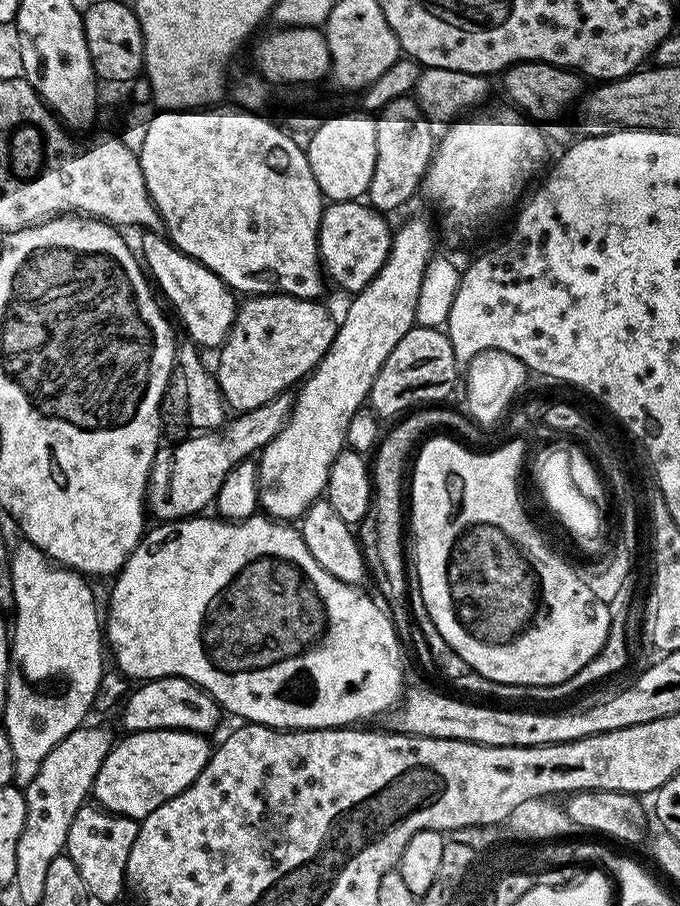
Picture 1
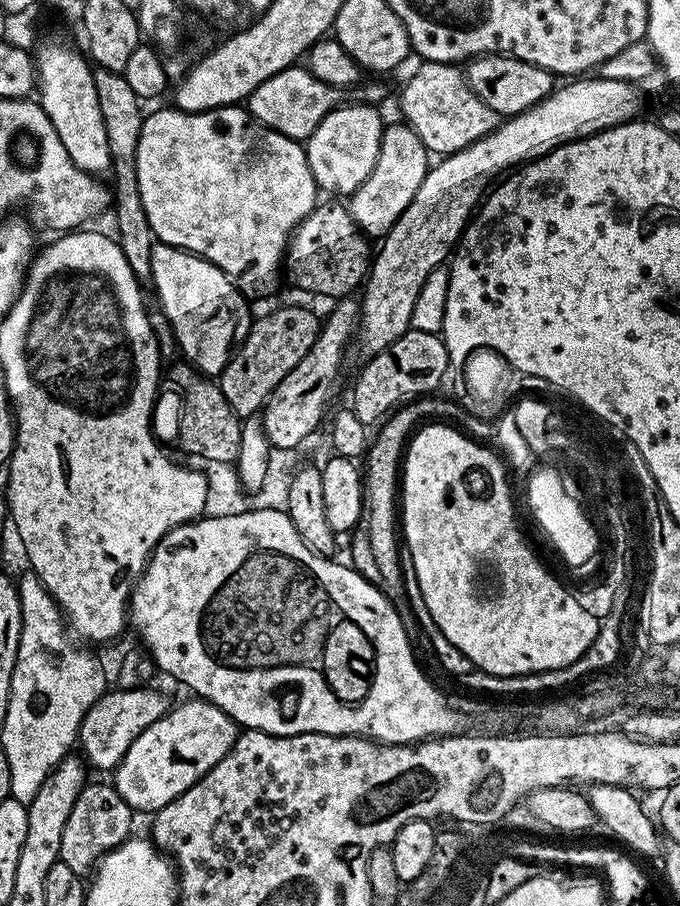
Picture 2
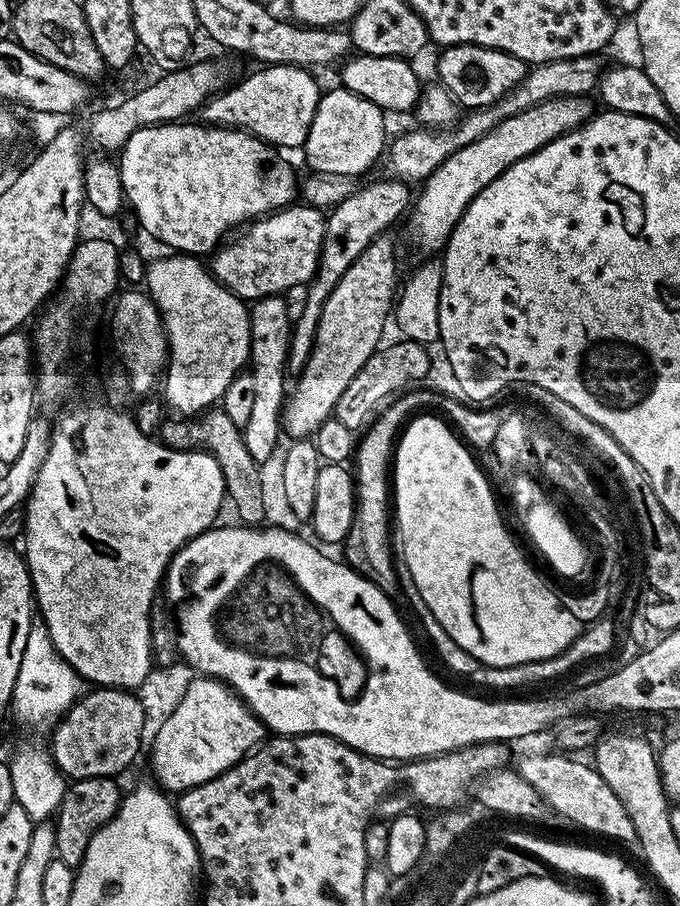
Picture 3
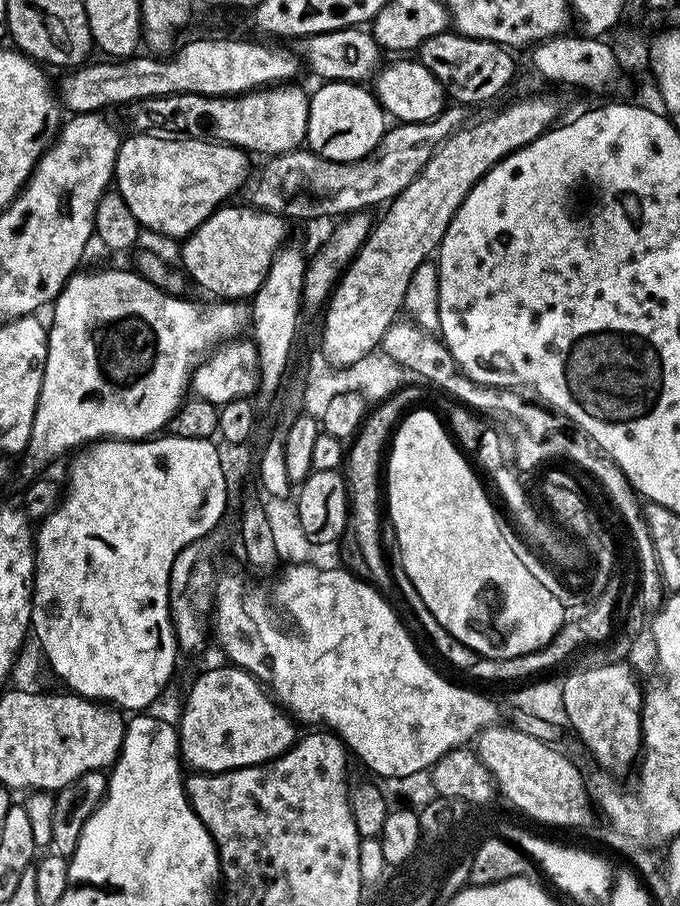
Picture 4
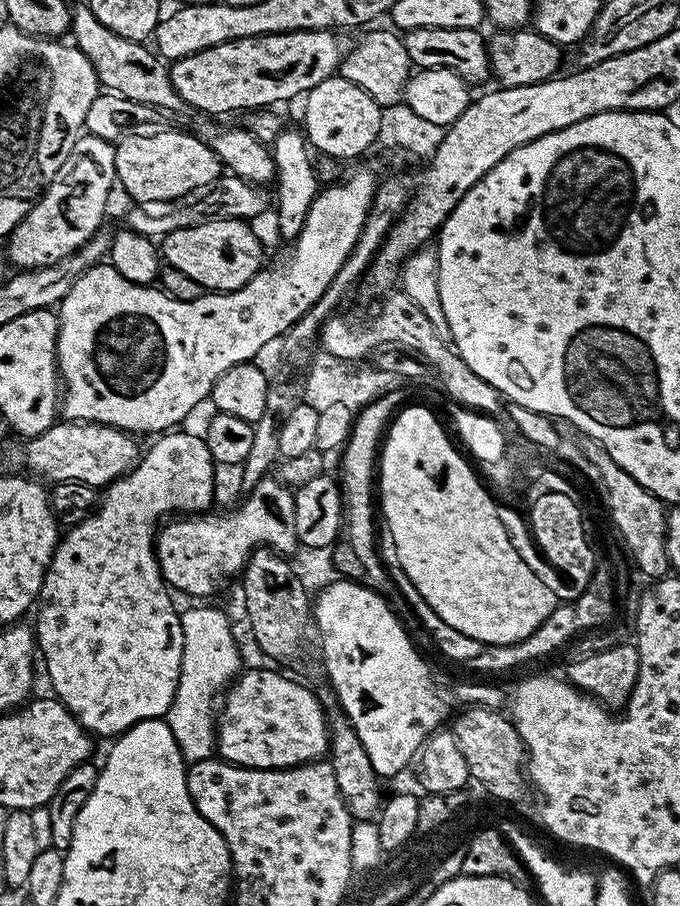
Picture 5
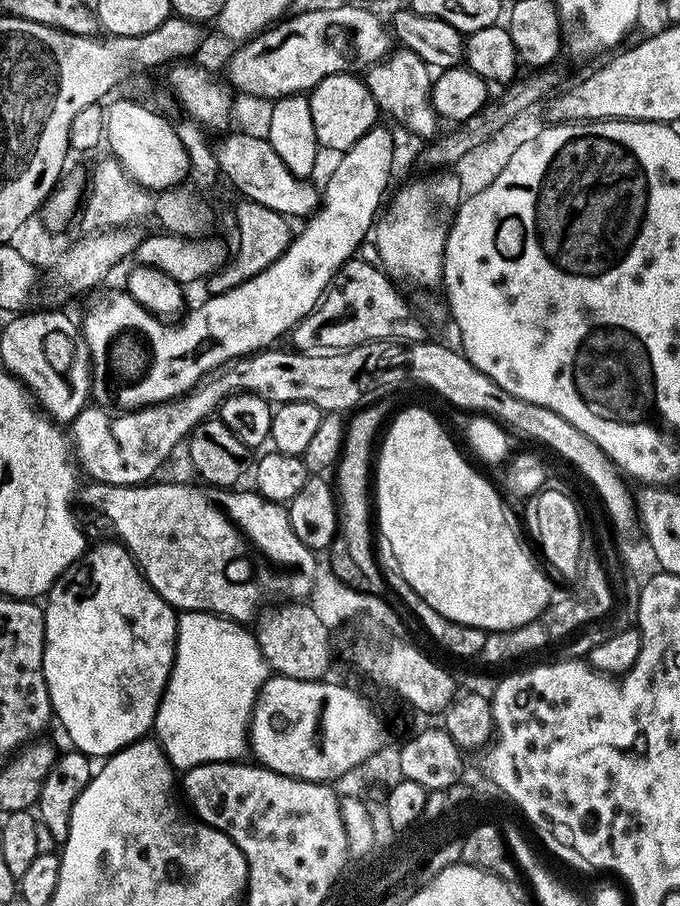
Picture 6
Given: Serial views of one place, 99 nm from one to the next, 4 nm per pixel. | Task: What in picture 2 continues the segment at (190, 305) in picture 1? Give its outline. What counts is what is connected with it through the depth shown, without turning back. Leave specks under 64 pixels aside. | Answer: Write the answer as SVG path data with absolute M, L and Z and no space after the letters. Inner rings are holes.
M159 242L153 243L150 266L153 270L153 286L160 300L161 309L169 318L175 336L175 347L180 347L179 355L205 377L219 377L221 370L232 357L238 337L247 332L250 327L249 301L244 293L238 291L234 281L222 269L206 263L192 252L183 252L181 248Z

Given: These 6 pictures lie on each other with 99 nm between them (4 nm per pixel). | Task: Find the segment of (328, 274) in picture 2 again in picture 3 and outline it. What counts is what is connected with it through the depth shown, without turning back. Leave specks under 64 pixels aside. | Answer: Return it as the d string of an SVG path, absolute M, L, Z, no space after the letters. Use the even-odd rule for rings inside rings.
M303 202L293 203L279 212L269 212L251 221L241 231L245 231L241 236L233 235L227 242L221 243L211 253L210 271L218 283L226 285L245 302L288 294L291 288L303 289L316 277L325 225L325 213Z

